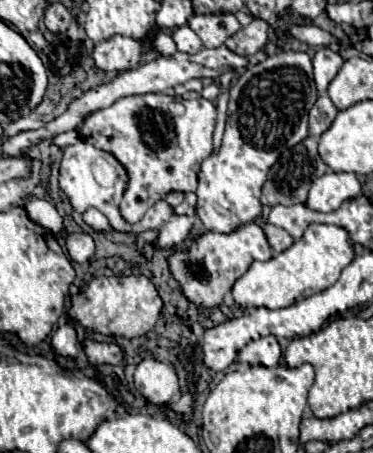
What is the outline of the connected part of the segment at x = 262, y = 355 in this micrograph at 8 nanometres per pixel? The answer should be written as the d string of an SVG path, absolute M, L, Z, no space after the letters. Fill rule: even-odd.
M274 336L252 340L238 352L238 362L246 362L250 366L276 367L282 356L282 349Z

